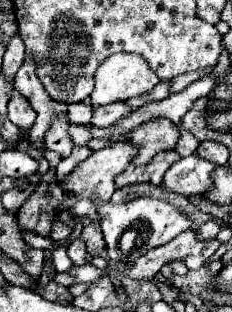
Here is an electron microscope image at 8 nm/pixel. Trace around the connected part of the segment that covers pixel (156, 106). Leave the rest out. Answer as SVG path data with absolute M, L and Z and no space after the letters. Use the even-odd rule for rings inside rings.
M211 75L201 77L199 81L191 83L183 91L173 93L173 95L169 95L167 99L163 99L159 103L149 103L147 107L141 107L135 115L129 115L117 127L111 127L111 129L93 129L93 137L97 139L97 137L109 135L109 133L117 133L117 131L131 131L137 125L145 123L147 117L167 117L167 119L175 121L175 125L180 127L181 117L191 109L191 103L197 101L199 97L207 97L213 87L215 87L215 77L211 77Z

